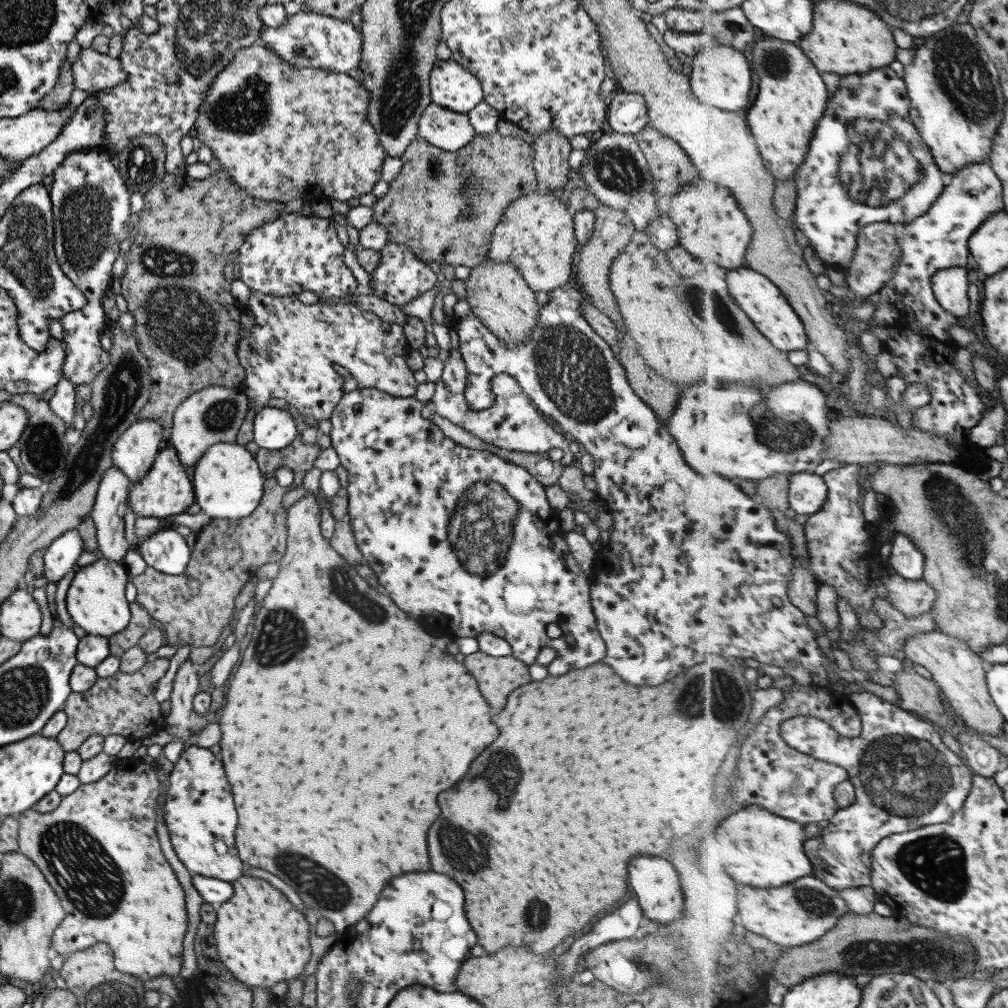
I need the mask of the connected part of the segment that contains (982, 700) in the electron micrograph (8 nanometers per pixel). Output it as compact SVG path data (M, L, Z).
M944 629L918 633L906 641L904 650L906 656L916 664L925 666L933 674L932 678L942 688L944 697L954 707L962 721L972 729L979 730L979 732L987 732L994 736L1003 735L1007 720L1000 711L998 704L994 701L988 686L989 666L984 662L984 658L973 649L973 646L970 646L967 638L956 638L951 634L946 634Z

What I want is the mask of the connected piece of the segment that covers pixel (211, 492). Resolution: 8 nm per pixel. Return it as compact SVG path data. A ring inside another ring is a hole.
M218 443L195 462L191 469L195 503L213 519L236 520L254 512L263 497L264 476L255 456L244 445Z

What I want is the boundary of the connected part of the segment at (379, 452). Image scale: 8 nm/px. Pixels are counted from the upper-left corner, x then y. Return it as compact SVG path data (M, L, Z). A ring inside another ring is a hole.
M358 389L348 391L335 406L329 418L332 429L329 432L331 447L337 452L341 465L349 472L347 493L349 498L349 521L360 552L365 562L375 572L383 592L390 594L398 608L420 618L442 634L451 638L476 638L482 633L492 633L511 644L514 658L527 665L536 663L536 656L542 648L548 646L556 651L556 657L546 668L550 676L562 676L572 668L586 668L604 658L606 645L596 628L596 617L592 610L590 580L572 556L566 532L560 527L559 511L550 506L545 487L534 479L524 467L512 464L496 456L493 452L464 447L446 437L432 419L424 419L420 413L423 403L412 397L393 397L378 389ZM548 624L558 624L562 634L558 638L546 635Z

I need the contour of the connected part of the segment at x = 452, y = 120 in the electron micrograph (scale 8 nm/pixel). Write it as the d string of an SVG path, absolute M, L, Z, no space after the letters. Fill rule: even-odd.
M430 103L418 121L418 136L437 149L454 152L475 137L468 113L457 113Z

